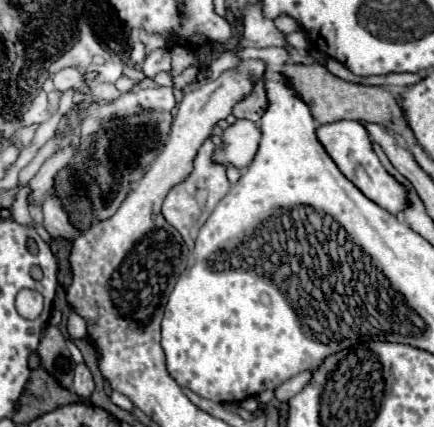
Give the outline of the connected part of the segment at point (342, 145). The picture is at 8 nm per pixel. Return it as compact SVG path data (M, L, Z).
M341 120L333 121L333 123L325 123L317 127L317 139L323 145L323 149L327 151L327 155L335 161L335 165L339 167L341 173L345 173L345 177L371 201L375 201L379 207L383 207L385 211L399 215L403 209L407 209L411 203L407 199L407 187L401 185L395 177L391 177L385 167L381 165L379 157L375 155L369 134L365 127L357 121Z

